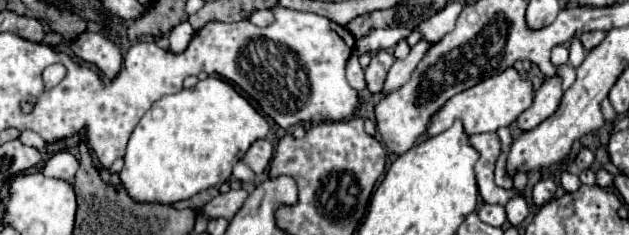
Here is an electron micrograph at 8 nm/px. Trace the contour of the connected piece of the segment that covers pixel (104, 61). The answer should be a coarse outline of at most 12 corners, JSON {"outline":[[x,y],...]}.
{"outline":[[108,37],[72,41],[80,59],[94,63],[108,79],[120,71],[122,53]]}

